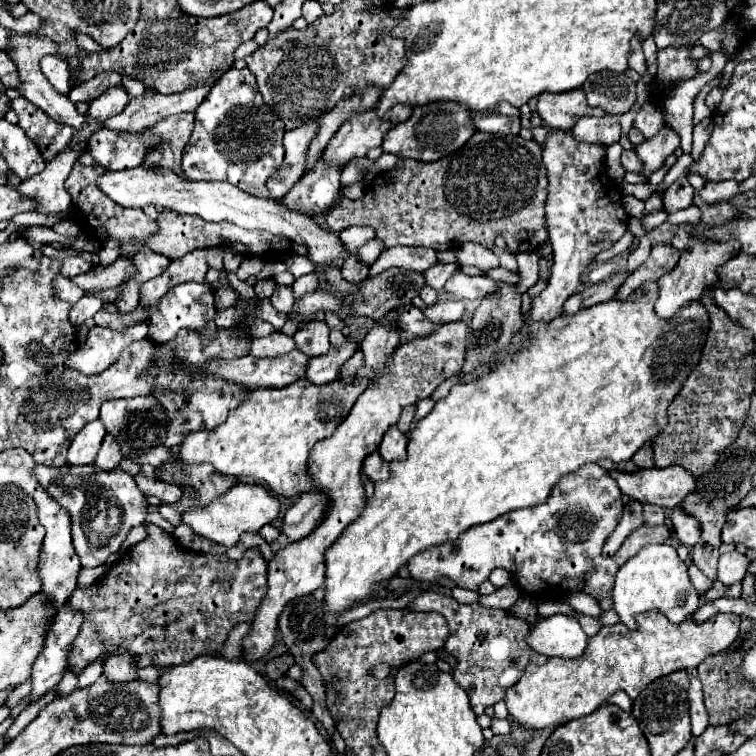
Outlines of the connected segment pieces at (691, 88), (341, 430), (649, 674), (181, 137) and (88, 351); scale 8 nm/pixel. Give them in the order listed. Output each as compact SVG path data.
M721 50L711 54L713 66L709 72L705 74L697 74L695 78L689 78L685 82L681 82L675 92L665 100L663 104L663 118L667 122L667 126L671 126L679 138L681 138L681 150L685 154L691 152L691 140L693 140L693 102L695 96L699 94L699 90L713 80L719 72L723 72L725 64L729 62L729 56Z
M457 320L443 324L431 336L413 338L401 344L393 352L389 364L385 366L381 380L377 380L377 384L371 384L357 398L355 406L351 408L347 418L337 426L333 436L315 444L315 448L309 454L309 472L307 472L311 478L311 492L325 494L329 506L323 514L323 520L313 528L309 536L287 544L269 560L269 590L261 602L261 608L257 610L251 634L245 636L243 640L245 660L259 660L269 652L269 648L275 644L277 616L293 596L311 594L315 588L321 588L325 580L323 552L341 536L341 532L351 522L357 520L357 516L361 516L367 504L361 482L361 460L369 452L377 450L381 436L385 434L385 428L397 424L401 410L405 406L429 398L441 382L461 372L467 352L467 338L469 338L469 324L465 320Z
M645 612L639 616L637 630L627 630L623 624L603 626L589 638L589 648L581 658L549 658L545 664L529 664L521 680L505 694L509 718L523 728L557 728L589 716L617 690L625 690L635 700L649 682L675 670L697 668L707 656L729 648L737 636L739 616L733 614L717 614L705 624L693 624L693 620L673 624L657 612Z
M181 112L153 124L149 130L153 132L153 136L159 138L159 144L147 150L141 166L167 166L177 176L185 178L181 168L181 156L193 132L193 122L193 112Z
M135 324L133 328L127 328L125 334L113 332L111 328L97 328L93 326L89 330L89 338L85 346L79 346L69 360L65 362L67 370L77 370L81 374L101 374L111 364L117 362L121 352L131 346L135 340L147 338L145 324Z

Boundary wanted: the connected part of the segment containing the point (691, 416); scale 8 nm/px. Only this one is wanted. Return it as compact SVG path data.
M709 288L701 302L709 312L709 334L701 360L671 402L667 410L667 426L653 438L657 468L681 464L693 476L707 472L717 462L719 454L737 438L747 418L755 386L751 362L755 352L753 334L747 328L741 328L741 324L729 320L729 316L709 300Z

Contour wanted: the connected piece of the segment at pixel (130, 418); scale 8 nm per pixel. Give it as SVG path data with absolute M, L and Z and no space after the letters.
M135 396L135 398L127 398L127 400L109 400L101 406L99 418L101 418L105 430L121 446L123 458L127 458L135 464L151 464L153 468L159 468L161 464L165 464L171 458L171 450L163 444L167 438L169 416L155 396Z

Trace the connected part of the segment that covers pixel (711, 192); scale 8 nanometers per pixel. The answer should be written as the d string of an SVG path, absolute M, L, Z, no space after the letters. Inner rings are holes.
M727 180L727 182L707 182L705 188L699 194L707 202L731 200L733 196L739 194L739 182L735 182L735 180Z

